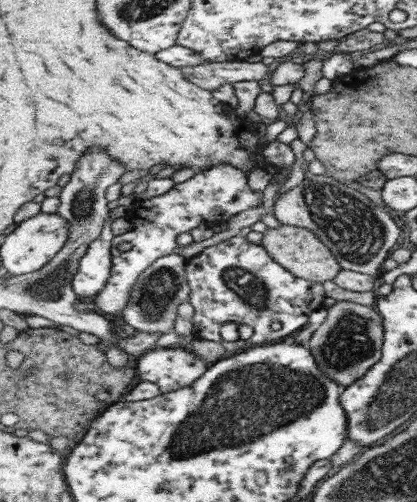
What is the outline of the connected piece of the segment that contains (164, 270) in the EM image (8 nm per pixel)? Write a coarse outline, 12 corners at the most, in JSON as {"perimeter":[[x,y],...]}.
{"perimeter":[[175,251],[137,279],[122,318],[171,334],[190,302],[188,258]]}

